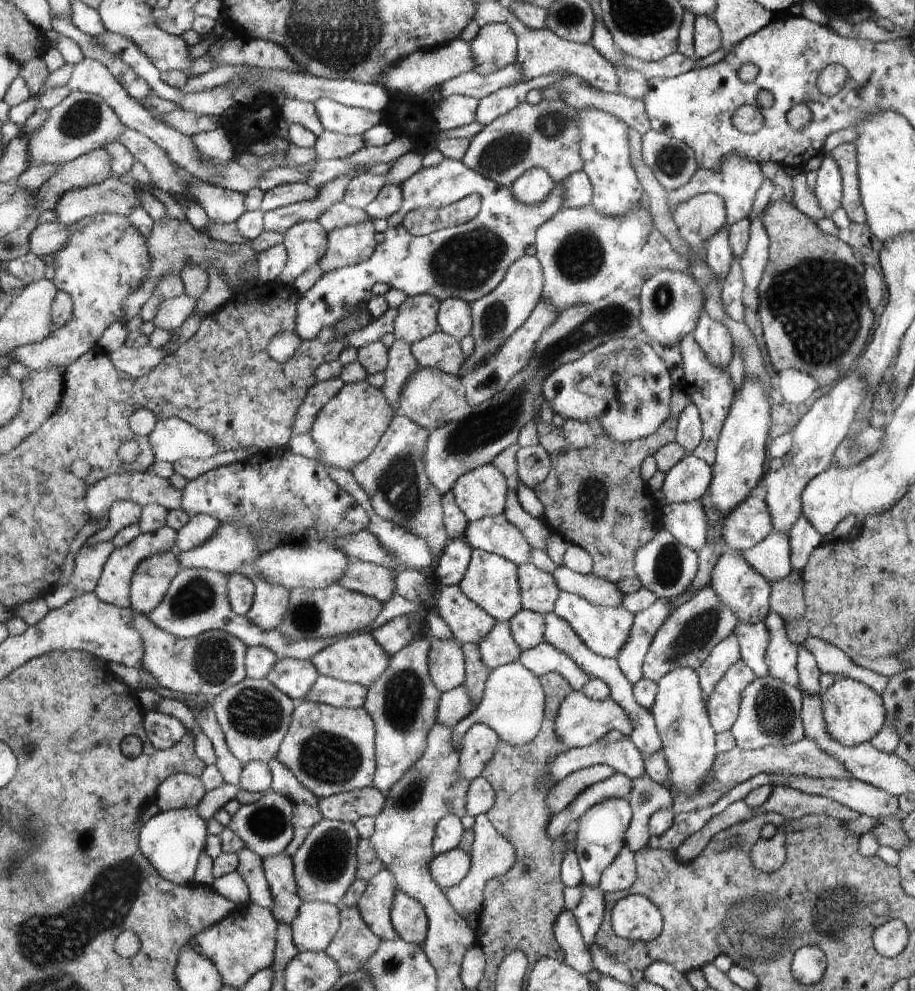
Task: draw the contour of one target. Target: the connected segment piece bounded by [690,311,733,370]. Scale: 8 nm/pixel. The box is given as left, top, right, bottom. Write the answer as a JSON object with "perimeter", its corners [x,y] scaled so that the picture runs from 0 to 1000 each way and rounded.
{"perimeter":[[[767,314],[760,333],[754,336],[762,349],[764,349],[764,353],[773,359],[773,363],[777,367],[781,367],[784,371],[793,373],[795,367],[801,361],[800,340],[797,339],[796,332],[790,327],[777,323]]]}

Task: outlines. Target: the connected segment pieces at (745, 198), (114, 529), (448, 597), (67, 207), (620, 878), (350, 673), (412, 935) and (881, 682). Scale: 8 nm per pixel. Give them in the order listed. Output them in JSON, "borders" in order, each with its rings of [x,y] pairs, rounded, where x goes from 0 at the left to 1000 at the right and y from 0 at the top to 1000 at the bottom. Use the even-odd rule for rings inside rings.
{"borders":[[[[795,155],[790,160],[787,160],[787,165],[788,170],[784,174],[781,172],[768,172],[768,170],[760,171],[749,188],[729,194],[731,208],[733,208],[736,216],[738,216],[738,210],[742,206],[753,204],[755,198],[766,195],[779,195],[791,201],[791,208],[795,210],[795,227],[803,226],[805,222],[819,218],[826,192],[836,181],[833,174],[825,163],[819,163],[808,155]]],[[[126,507],[123,513],[119,515],[119,529],[111,535],[96,543],[91,551],[96,551],[98,548],[119,546],[127,539],[130,539],[134,533],[143,531],[143,529],[151,529],[154,521],[154,511],[146,507]]],[[[503,591],[483,592],[477,612],[504,649],[526,650],[543,630],[543,626],[515,605]]],[[[119,180],[110,186],[73,194],[61,212],[64,225],[78,228],[103,216],[128,216],[142,220],[143,214],[155,208],[145,188]]],[[[682,854],[674,868],[659,880],[656,896],[660,901],[690,896],[696,888],[694,861]]],[[[407,639],[379,641],[375,646],[366,646],[360,654],[351,656],[339,666],[346,673],[351,681],[357,681],[384,690],[395,690],[405,694],[427,672],[427,662],[421,658],[416,651],[408,644]]],[[[438,897],[434,898],[428,926],[438,948],[454,955],[464,955],[469,930],[464,916],[458,908],[454,908]]],[[[891,643],[879,646],[875,652],[886,658],[896,679],[919,680],[925,685],[932,685],[945,690],[956,700],[962,701],[965,698],[970,686],[968,682],[963,682],[952,676],[934,671],[925,660],[921,660],[913,652],[908,652],[901,646]]]]}

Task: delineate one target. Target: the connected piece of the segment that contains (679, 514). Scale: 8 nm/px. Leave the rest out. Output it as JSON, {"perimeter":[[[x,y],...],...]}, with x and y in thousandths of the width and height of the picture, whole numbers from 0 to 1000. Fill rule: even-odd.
{"perimeter":[[[762,504],[757,507],[725,511],[727,534],[757,557],[764,557],[773,544],[770,519],[764,507],[765,504]]]}

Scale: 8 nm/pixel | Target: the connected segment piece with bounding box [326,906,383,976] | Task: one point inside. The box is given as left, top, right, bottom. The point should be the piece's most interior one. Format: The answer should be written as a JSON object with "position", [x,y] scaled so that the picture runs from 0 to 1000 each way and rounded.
{"position":[388,952]}

